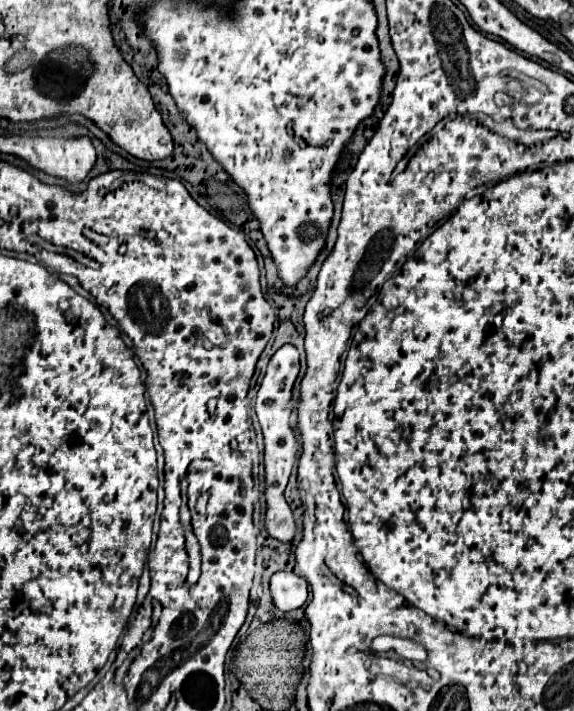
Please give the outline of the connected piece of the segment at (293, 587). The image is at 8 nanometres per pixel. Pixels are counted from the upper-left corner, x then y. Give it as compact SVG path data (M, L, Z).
M279 571L270 580L272 602L278 610L296 610L306 602L306 580L298 578L293 571Z

